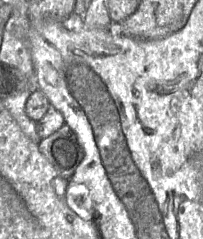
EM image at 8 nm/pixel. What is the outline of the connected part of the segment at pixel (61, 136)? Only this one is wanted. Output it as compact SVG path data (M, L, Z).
M67 124L42 138L38 142L38 148L59 174L67 179L70 179L84 158L83 147Z

